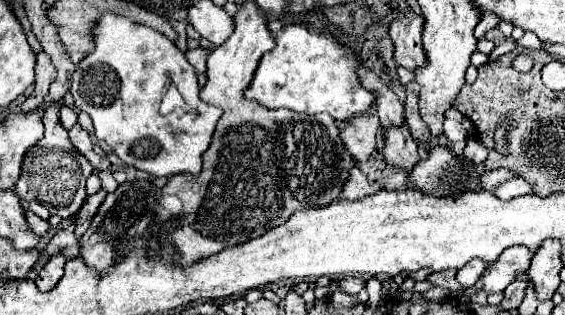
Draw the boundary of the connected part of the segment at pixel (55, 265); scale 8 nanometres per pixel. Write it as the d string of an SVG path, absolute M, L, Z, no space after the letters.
M58 253L58 255L50 257L50 261L42 267L42 271L40 271L38 277L36 277L36 285L38 285L40 291L52 289L52 287L60 281L60 277L62 277L62 273L64 273L66 261L68 261L68 257L66 257L64 253Z

